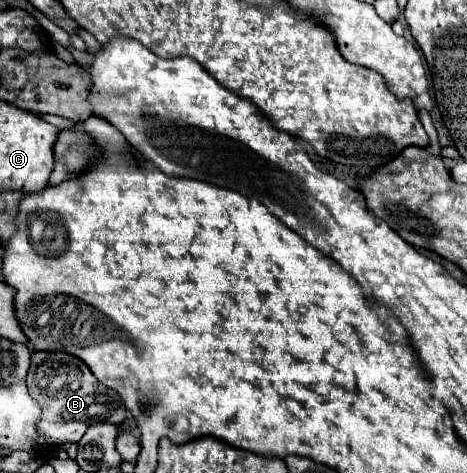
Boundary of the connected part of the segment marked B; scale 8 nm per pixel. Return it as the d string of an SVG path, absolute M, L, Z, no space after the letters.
M33 351L27 373L27 391L41 405L41 417L37 421L39 445L77 443L89 425L101 421L121 425L127 417L127 409L119 393L101 385L91 369L79 357L69 353Z

